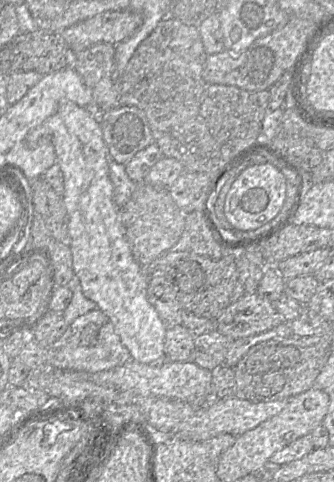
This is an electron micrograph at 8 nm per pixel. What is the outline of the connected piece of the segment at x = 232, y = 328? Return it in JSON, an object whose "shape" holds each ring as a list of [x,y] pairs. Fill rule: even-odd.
{"shape":[[[246,293],[216,319],[217,331],[230,340],[271,330],[283,321],[273,303],[256,293]]]}

